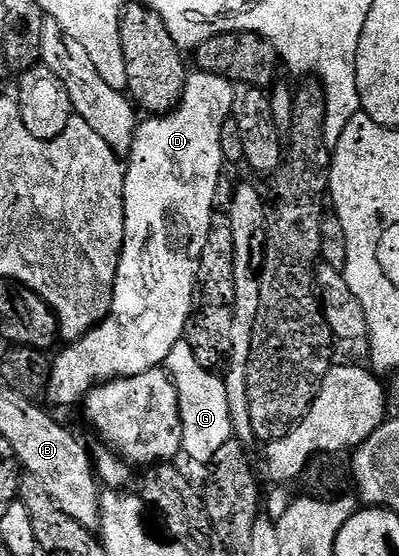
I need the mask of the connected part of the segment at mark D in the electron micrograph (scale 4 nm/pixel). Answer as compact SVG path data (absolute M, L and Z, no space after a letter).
M191 72L187 75L187 83L183 86L183 97L180 98L178 106L169 114L162 116L147 116L136 125L135 135L131 141L131 149L125 158L125 169L123 171L123 208L125 210L125 240L121 248L121 256L117 264L117 272L115 273L115 283L113 284L113 294L111 296L111 308L106 318L94 326L88 334L83 335L78 342L64 345L63 351L51 362L51 374L47 378L47 389L45 398L48 398L55 406L71 406L82 403L84 397L97 385L111 381L112 378L128 378L129 376L137 376L144 374L150 370L162 367L169 352L173 346L185 338L188 325L191 321L193 307L195 304L195 271L196 263L183 262L183 258L175 258L175 254L171 245L169 245L169 224L163 220L163 210L167 210L167 206L171 206L171 202L175 202L175 206L188 206L196 215L203 214L211 206L211 198L215 198L219 194L219 177L223 174L225 163L223 153L221 152L221 132L223 126L231 117L231 109L233 108L233 96L235 95L235 86L228 78L222 78L216 74L204 74L202 72Z

